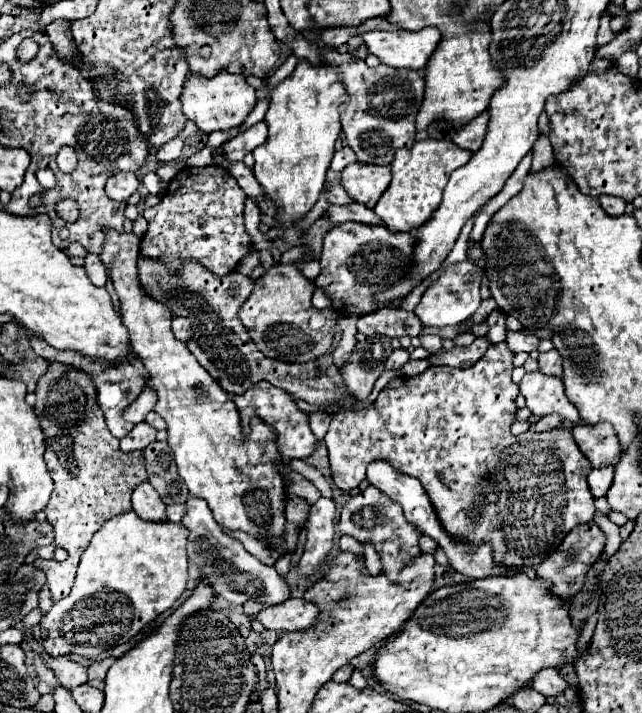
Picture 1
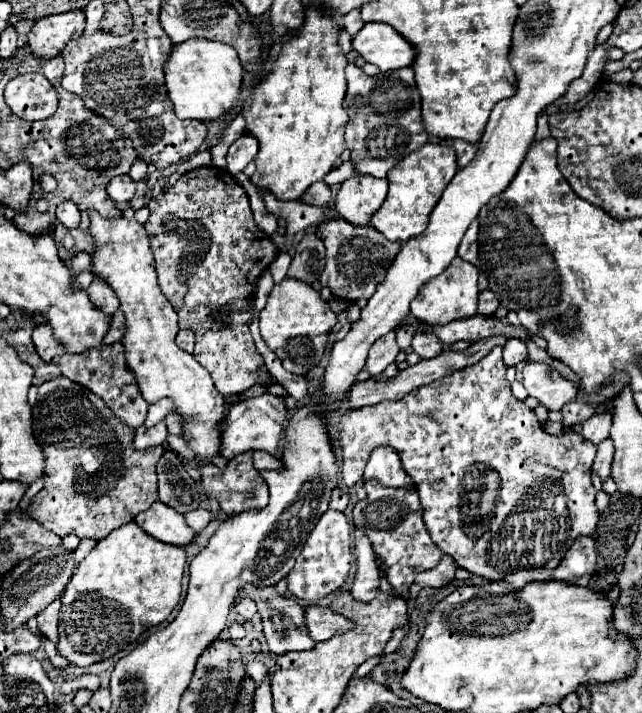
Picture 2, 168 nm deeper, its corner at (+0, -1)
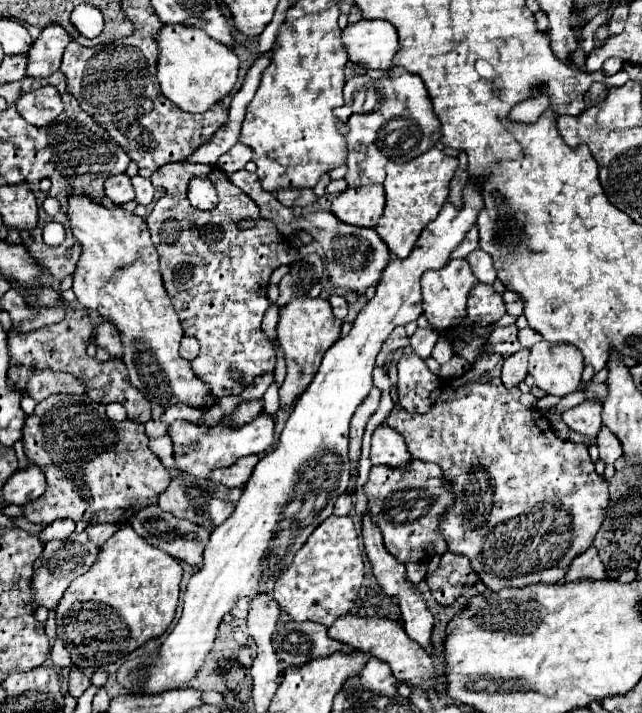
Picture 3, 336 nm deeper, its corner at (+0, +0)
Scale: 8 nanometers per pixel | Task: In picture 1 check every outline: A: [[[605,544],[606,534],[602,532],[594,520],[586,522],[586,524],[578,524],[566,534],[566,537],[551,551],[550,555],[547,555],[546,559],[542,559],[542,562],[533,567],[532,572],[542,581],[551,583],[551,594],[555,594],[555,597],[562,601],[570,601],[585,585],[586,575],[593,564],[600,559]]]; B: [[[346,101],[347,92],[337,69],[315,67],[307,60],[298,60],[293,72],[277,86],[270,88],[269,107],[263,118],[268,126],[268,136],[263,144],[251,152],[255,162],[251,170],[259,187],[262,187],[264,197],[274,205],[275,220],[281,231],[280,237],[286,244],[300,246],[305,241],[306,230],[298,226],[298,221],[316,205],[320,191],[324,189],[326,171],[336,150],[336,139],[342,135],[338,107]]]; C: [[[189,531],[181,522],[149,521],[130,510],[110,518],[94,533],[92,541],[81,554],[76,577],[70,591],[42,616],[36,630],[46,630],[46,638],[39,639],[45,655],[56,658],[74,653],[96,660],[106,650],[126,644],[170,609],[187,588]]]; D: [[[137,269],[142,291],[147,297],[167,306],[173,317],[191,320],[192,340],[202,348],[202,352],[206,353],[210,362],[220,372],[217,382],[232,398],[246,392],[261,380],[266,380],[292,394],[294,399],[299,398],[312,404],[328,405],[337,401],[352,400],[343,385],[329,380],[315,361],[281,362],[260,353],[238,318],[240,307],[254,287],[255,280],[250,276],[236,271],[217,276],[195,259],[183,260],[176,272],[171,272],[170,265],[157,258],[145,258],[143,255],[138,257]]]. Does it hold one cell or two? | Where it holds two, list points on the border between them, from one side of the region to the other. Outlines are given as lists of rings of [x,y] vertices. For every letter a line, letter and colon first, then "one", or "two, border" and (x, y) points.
A: one
B: one
C: one
D: one

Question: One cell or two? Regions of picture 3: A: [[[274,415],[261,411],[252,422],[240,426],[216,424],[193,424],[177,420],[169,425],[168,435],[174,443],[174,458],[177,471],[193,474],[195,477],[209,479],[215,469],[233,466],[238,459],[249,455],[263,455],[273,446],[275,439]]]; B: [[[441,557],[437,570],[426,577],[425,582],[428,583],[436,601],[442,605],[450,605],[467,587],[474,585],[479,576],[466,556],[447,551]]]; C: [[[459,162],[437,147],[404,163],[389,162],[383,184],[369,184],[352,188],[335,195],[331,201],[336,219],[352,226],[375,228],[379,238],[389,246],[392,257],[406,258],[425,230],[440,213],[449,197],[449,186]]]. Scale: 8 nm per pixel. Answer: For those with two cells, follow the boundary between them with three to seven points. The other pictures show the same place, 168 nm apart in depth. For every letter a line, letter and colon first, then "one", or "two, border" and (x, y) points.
A: one
B: one
C: two, border (383, 184), (384, 206), (375, 227)

